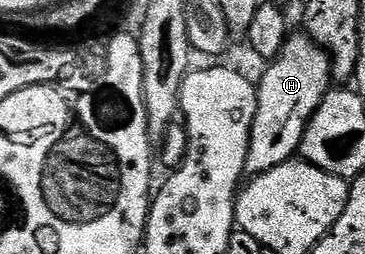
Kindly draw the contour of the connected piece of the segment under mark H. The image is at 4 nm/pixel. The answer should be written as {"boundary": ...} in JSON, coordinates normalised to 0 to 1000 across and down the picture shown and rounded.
{"boundary":[[[833,134],[795,138],[759,232],[729,268],[737,272],[718,291],[715,315],[710,311],[704,331],[699,480],[688,496],[682,587],[671,626],[671,669],[685,697],[718,693],[732,669],[767,646],[784,646],[789,630],[800,630],[816,610],[836,504],[868,421],[885,402],[890,366],[907,346],[901,209],[888,189],[877,189],[852,146]]]}

